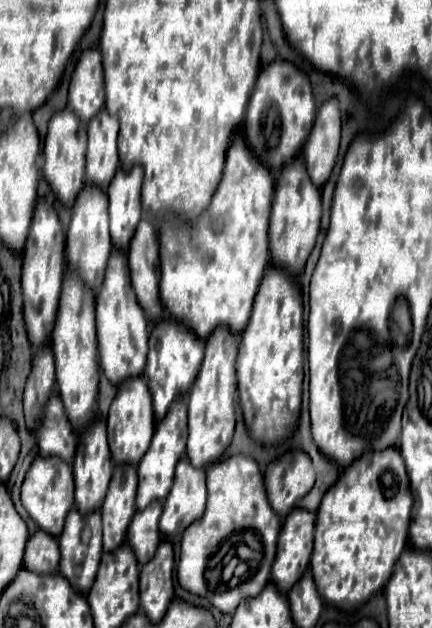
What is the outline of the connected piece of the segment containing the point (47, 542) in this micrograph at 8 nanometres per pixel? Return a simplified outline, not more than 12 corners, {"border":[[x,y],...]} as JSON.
{"border":[[36,530],[26,544],[24,568],[58,570],[58,540]]}

